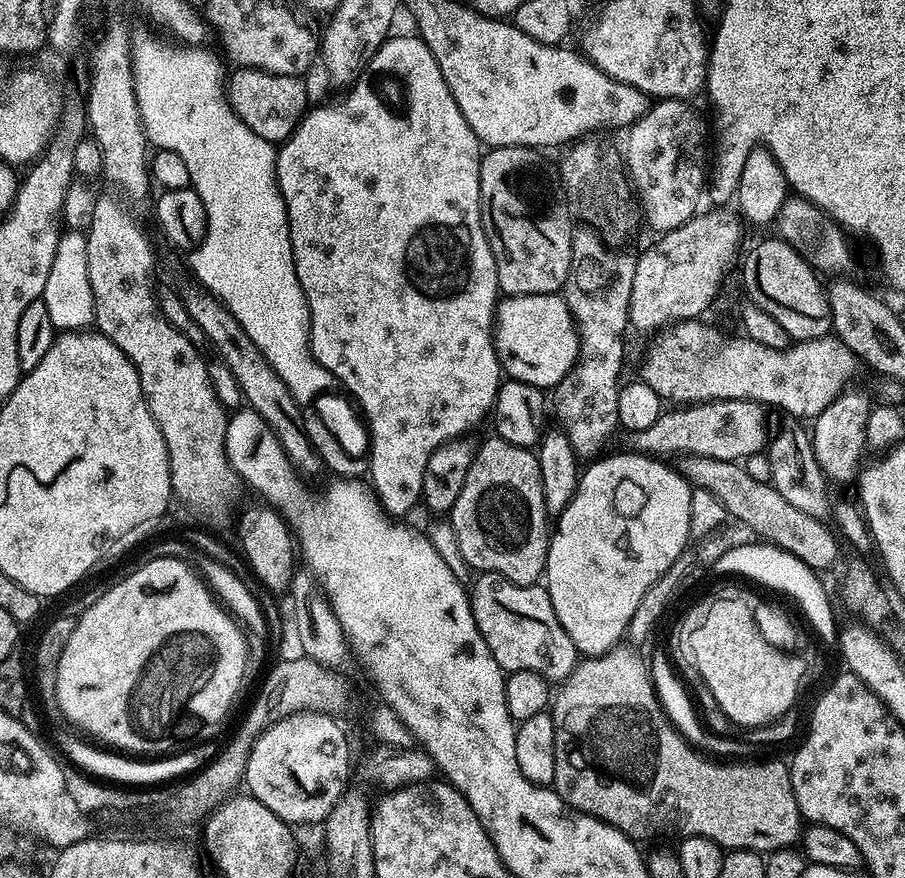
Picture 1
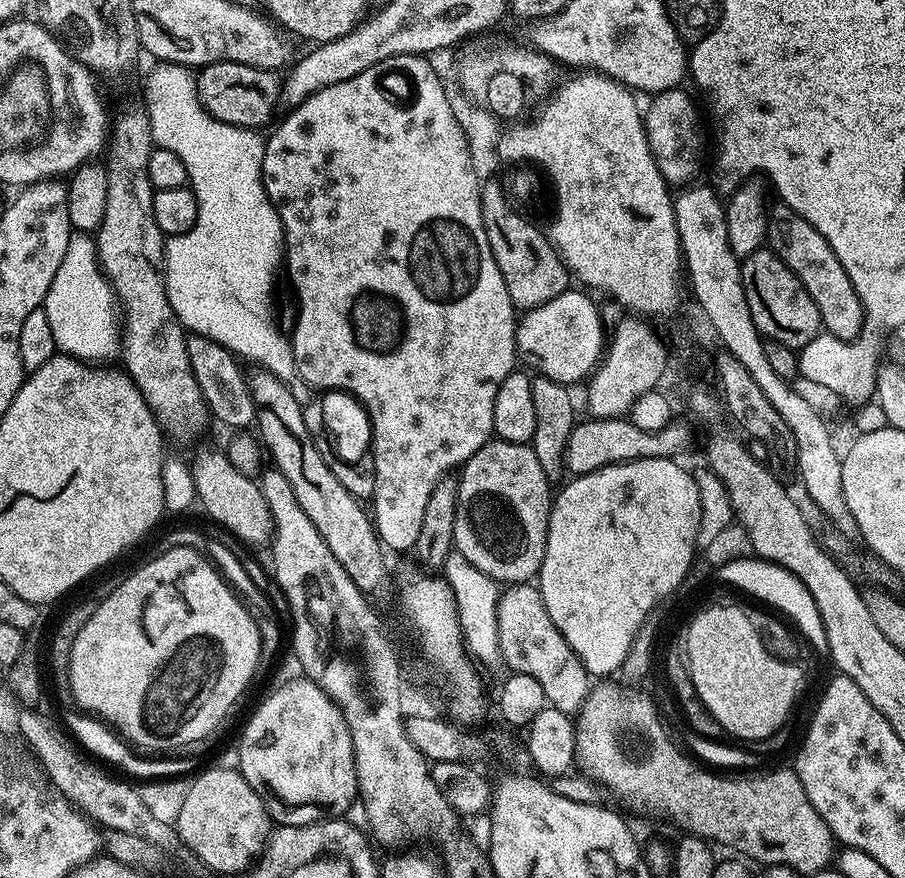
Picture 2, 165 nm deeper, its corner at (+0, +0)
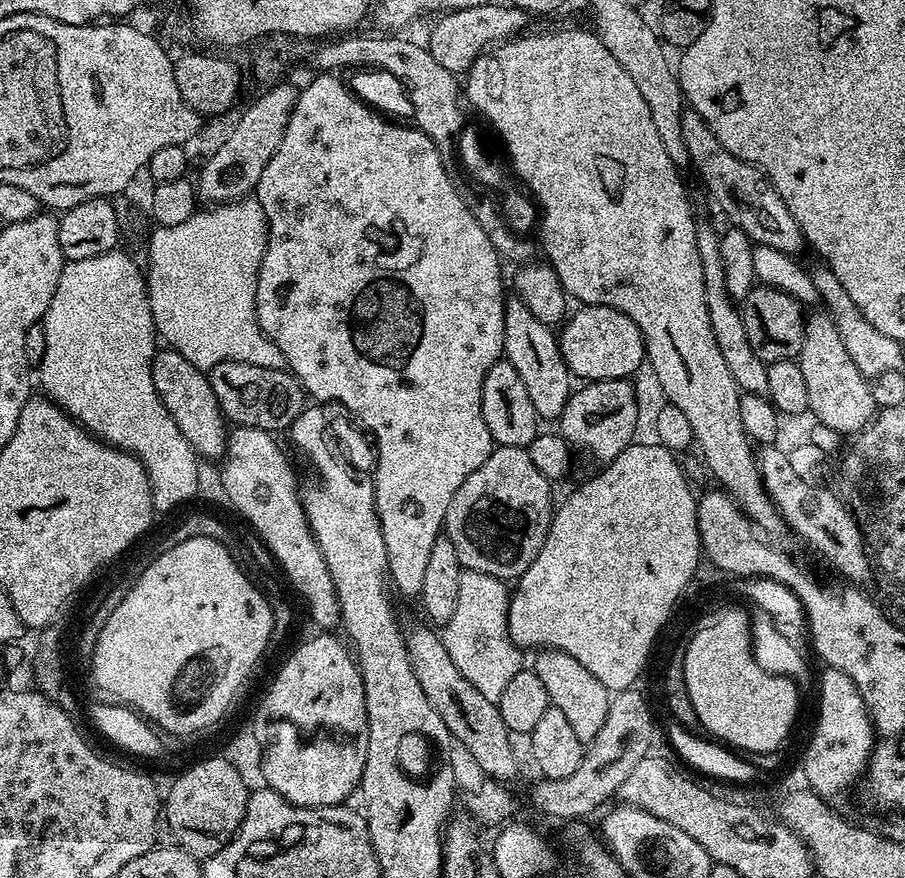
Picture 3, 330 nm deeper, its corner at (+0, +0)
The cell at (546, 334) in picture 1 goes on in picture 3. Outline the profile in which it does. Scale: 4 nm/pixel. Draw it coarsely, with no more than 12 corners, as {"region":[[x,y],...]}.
{"region":[[590,304],[563,321],[560,357],[584,382],[635,377],[638,326]]}

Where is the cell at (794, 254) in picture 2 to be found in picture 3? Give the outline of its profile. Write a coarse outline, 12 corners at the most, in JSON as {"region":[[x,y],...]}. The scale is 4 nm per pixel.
{"region":[[681,112],[691,167],[728,224],[795,257],[806,241],[772,181],[698,113]]}

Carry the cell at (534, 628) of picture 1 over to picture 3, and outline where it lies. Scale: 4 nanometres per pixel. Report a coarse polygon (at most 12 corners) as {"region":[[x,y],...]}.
{"region":[[556,648],[535,653],[549,705],[591,742],[610,693],[582,662]]}

